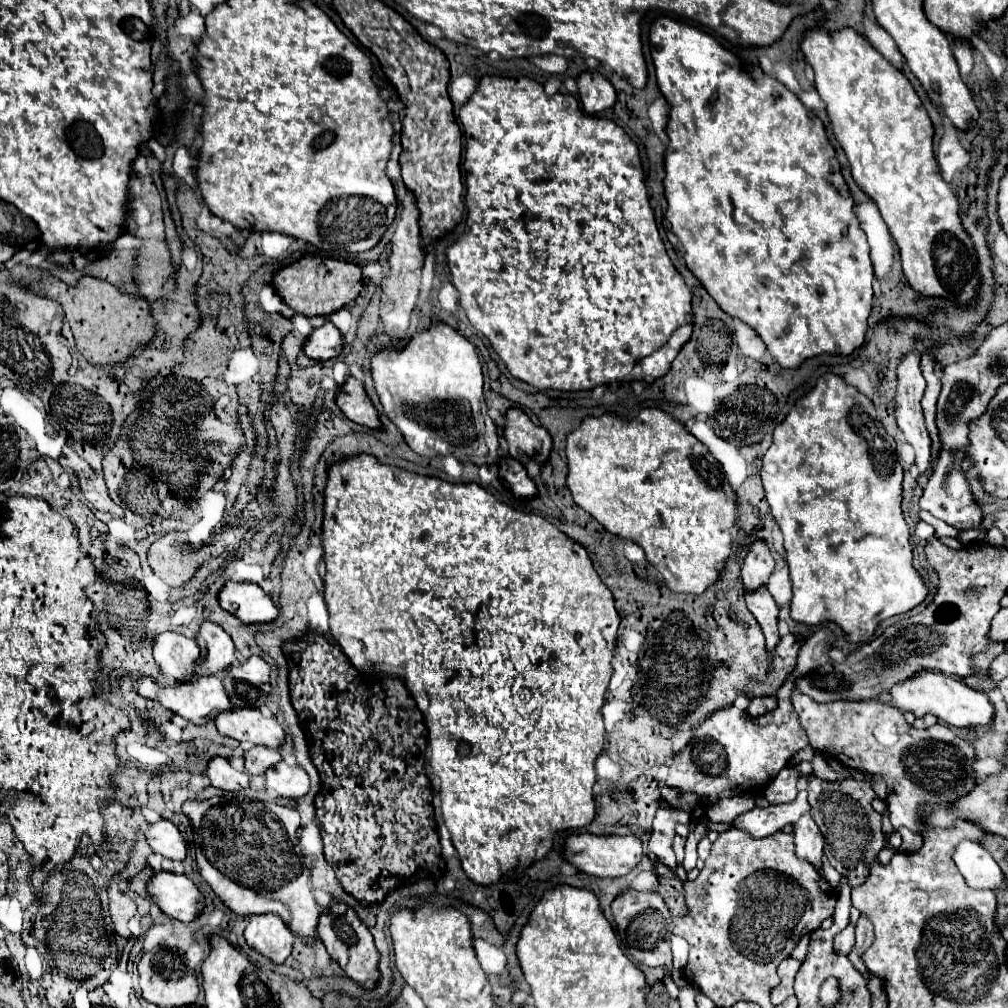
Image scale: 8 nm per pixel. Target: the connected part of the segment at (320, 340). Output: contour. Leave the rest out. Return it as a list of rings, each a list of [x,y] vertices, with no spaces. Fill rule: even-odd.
[[[325,323],[323,327],[319,327],[311,333],[303,351],[307,357],[311,357],[315,361],[327,361],[327,359],[339,357],[343,347],[345,347],[345,341],[343,341],[343,335],[339,333],[339,329],[333,323]]]

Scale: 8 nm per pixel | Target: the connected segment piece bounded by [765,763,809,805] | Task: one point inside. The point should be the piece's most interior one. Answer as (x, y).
(782, 789)

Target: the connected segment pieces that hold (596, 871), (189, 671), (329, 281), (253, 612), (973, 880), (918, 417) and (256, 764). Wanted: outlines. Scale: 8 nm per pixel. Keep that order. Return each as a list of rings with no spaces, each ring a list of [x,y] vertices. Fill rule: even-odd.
[[[581,833],[581,835],[569,835],[567,837],[563,857],[587,875],[593,875],[593,877],[623,877],[641,861],[643,845],[641,845],[641,839],[635,837],[635,835],[597,837],[597,835]]]
[[[167,631],[155,637],[153,657],[169,685],[187,683],[195,677],[193,667],[199,659],[199,653],[199,645],[179,633]]]
[[[303,257],[293,265],[283,267],[275,275],[273,287],[283,297],[283,301],[297,313],[303,313],[307,317],[331,315],[359,297],[359,293],[363,291],[363,271],[355,263],[321,257]]]
[[[227,581],[219,593],[219,603],[225,611],[241,619],[245,625],[271,623],[277,619],[279,609],[259,585]]]
[[[973,841],[959,843],[953,855],[953,861],[971,889],[995,891],[995,889],[1007,887],[1001,867],[979,843],[973,843]]]
[[[913,351],[905,355],[897,367],[899,383],[897,383],[897,395],[895,395],[895,415],[897,415],[899,429],[903,431],[907,443],[911,443],[915,449],[915,465],[919,467],[919,473],[927,473],[933,465],[933,453],[931,453],[931,437],[927,433],[925,419],[923,419],[923,407],[921,407],[921,399],[925,393],[925,379],[921,375],[919,361],[921,361],[921,355]]]
[[[253,747],[245,753],[245,769],[251,775],[263,775],[269,767],[273,767],[275,763],[281,761],[281,755],[277,749],[269,749],[269,747]]]

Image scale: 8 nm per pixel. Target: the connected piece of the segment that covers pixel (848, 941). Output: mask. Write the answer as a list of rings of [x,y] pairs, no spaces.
[[[851,923],[847,929],[843,929],[835,937],[835,951],[841,953],[841,955],[847,955],[847,953],[851,953],[853,945],[855,945],[855,925]]]

